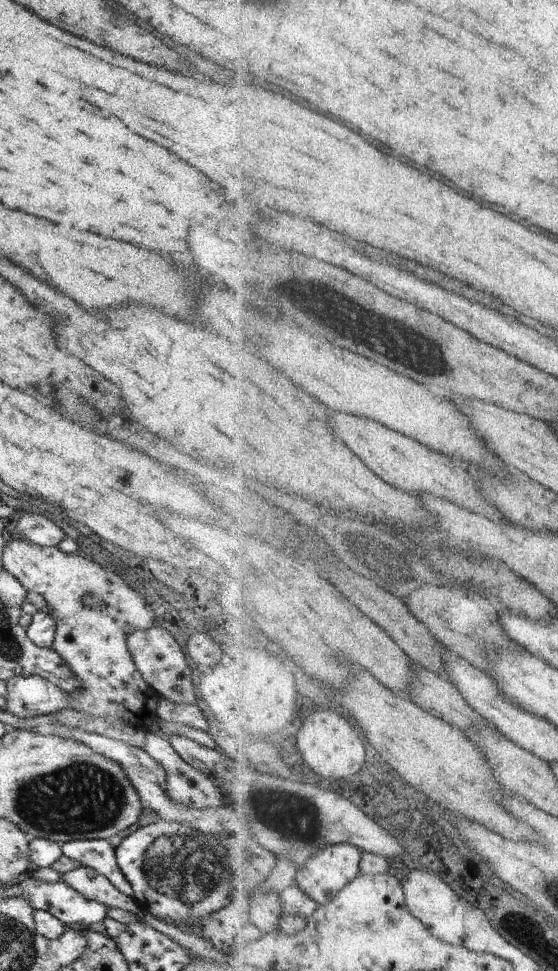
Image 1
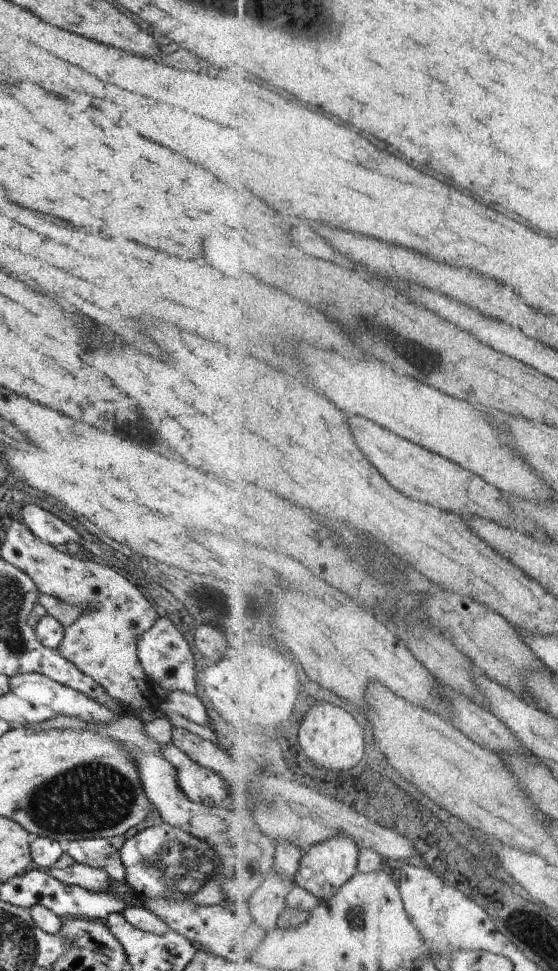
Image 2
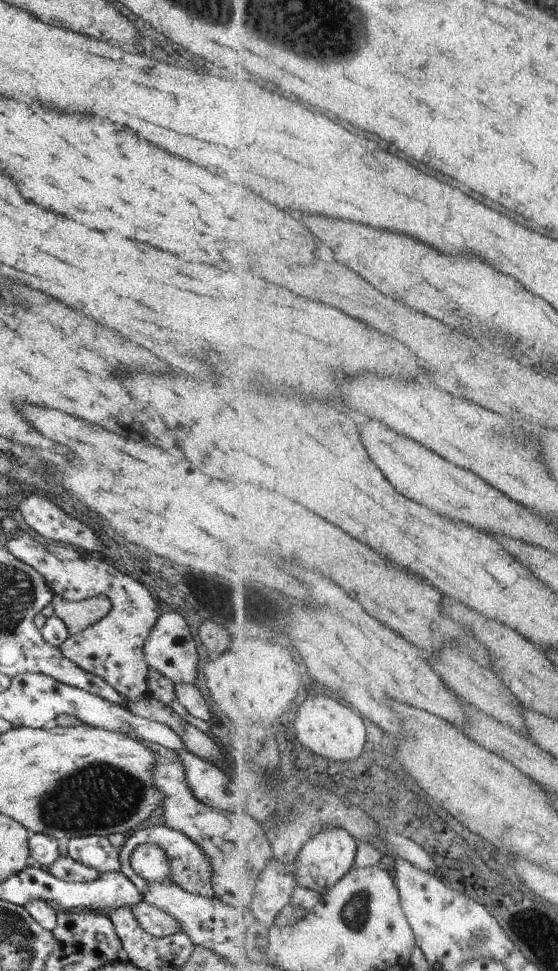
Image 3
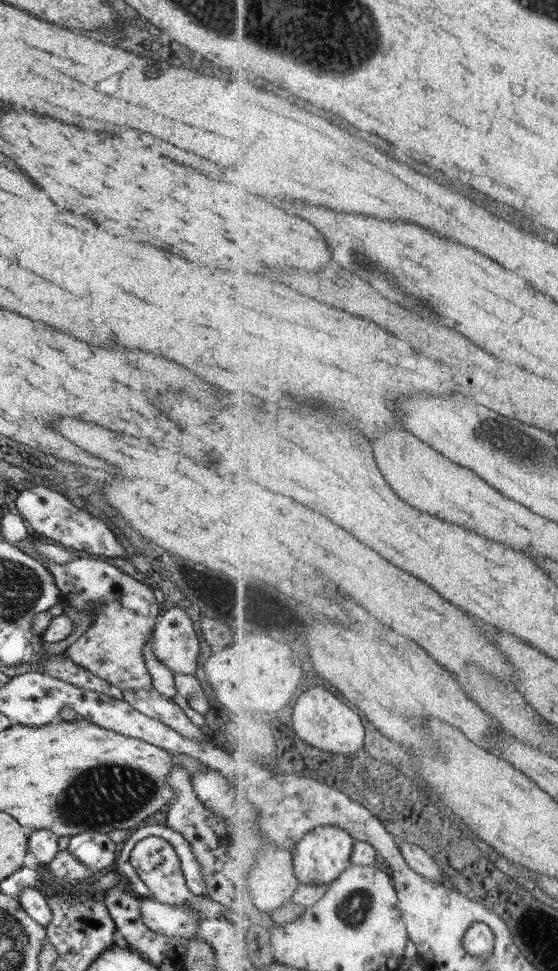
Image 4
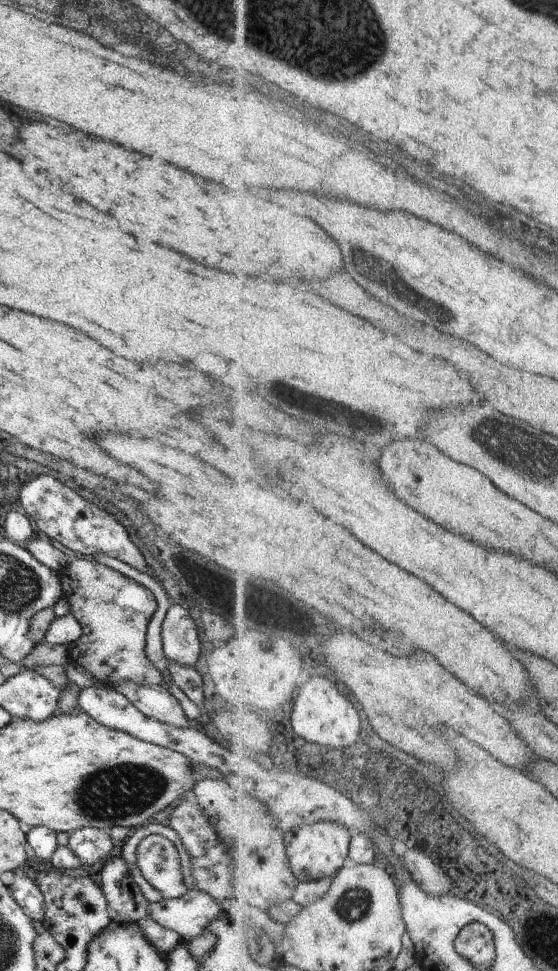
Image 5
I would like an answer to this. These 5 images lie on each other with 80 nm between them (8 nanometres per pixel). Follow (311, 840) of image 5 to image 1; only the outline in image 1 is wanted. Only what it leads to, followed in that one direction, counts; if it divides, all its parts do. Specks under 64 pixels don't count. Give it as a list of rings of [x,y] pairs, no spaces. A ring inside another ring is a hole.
[[[346,842],[324,846],[320,851],[313,853],[298,870],[298,887],[302,888],[318,904],[325,904],[329,900],[333,900],[347,884],[361,873],[362,853],[363,850]]]

